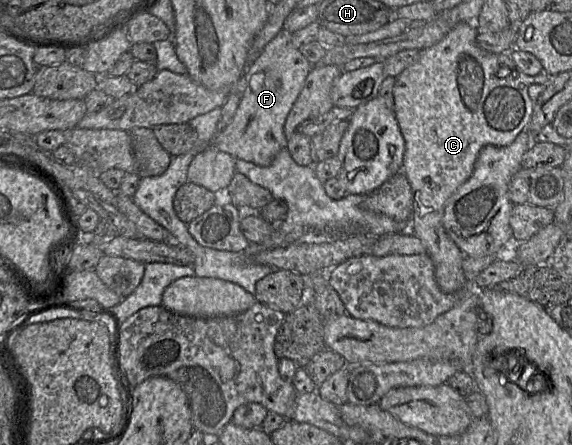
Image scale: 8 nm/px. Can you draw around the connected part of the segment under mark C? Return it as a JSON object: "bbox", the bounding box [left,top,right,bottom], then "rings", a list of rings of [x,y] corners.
{"bbox":[393,22,551,293],"rings":[[[459,22],[455,24],[441,41],[431,47],[419,51],[417,61],[403,70],[397,77],[395,77],[395,84],[393,87],[393,112],[405,142],[402,172],[407,178],[413,194],[413,213],[409,224],[409,231],[407,232],[419,238],[423,243],[424,247],[426,248],[426,253],[432,259],[434,264],[435,280],[439,288],[445,293],[455,293],[466,286],[466,278],[462,267],[465,255],[445,232],[442,224],[446,203],[452,194],[471,176],[474,163],[480,150],[484,146],[507,146],[511,144],[523,130],[526,130],[531,120],[534,104],[529,96],[529,88],[535,84],[544,85],[551,77],[544,71],[538,75],[529,76],[520,72],[516,68],[515,72],[511,72],[506,69],[506,66],[495,66],[499,62],[499,54],[494,54],[480,48],[476,42],[476,36],[477,28],[473,22]]]}

